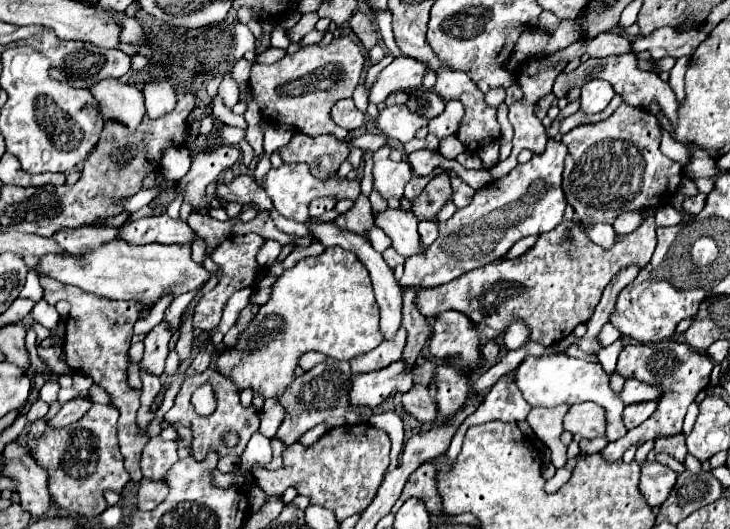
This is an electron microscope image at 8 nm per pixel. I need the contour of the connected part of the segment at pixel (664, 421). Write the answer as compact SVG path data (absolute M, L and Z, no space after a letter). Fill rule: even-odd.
M661 341L661 343L627 343L623 347L623 351L619 353L619 361L617 361L617 373L625 379L639 379L645 381L649 385L661 385L665 387L665 395L663 395L663 407L657 409L657 413L653 413L645 423L641 423L641 427L631 429L625 437L621 437L619 441L609 443L601 455L607 461L615 461L621 459L623 453L635 445L635 443L643 443L649 439L657 439L657 437L669 437L669 435L677 435L681 433L683 427L683 417L687 413L687 407L693 403L693 399L697 397L697 393L707 385L709 375L713 371L713 361L703 355L703 353L695 353L691 351L689 345L685 343L677 343L677 341Z

